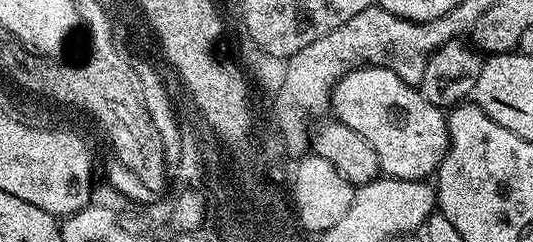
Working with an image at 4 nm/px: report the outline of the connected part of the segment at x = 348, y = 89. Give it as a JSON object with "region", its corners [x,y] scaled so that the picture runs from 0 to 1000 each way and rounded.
{"region":[[[668,277],[651,293],[619,393],[623,475],[653,533],[668,533],[705,628],[709,702],[735,740],[805,744],[844,607],[831,446],[811,434],[782,355],[750,335],[726,277]]]}

